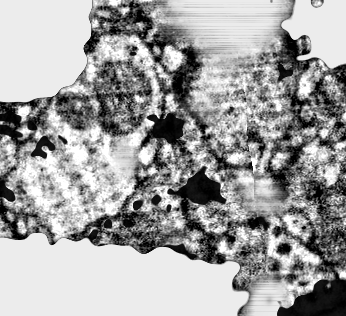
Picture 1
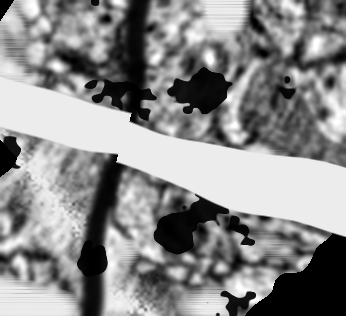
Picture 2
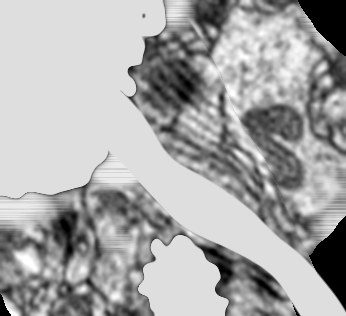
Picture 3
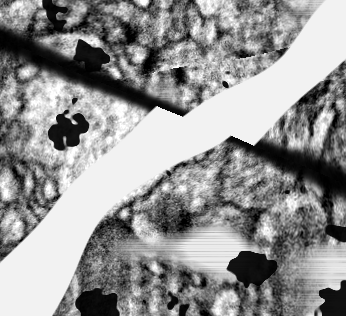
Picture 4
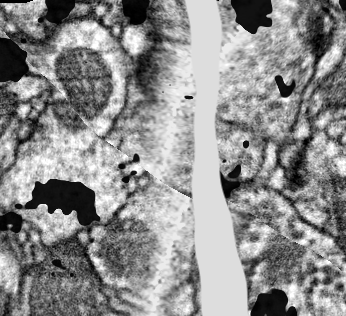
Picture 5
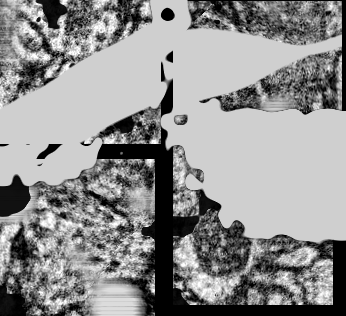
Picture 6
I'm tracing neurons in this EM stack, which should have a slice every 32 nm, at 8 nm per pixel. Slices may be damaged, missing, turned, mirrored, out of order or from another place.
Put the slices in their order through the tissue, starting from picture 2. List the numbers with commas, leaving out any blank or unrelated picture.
2, 3, 4, 1, 5, 6

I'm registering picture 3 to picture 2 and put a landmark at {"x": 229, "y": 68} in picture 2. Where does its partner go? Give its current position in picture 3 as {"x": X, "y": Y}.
{"x": 94, "y": 190}

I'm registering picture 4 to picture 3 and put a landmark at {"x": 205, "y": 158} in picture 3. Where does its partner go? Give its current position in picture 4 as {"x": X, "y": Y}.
{"x": 227, "y": 158}

